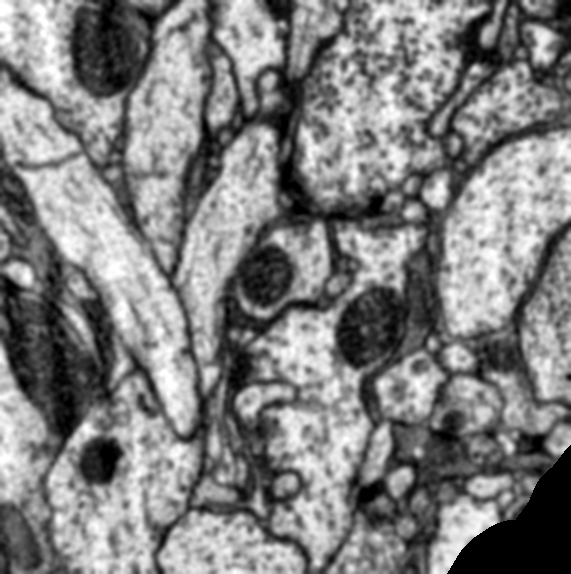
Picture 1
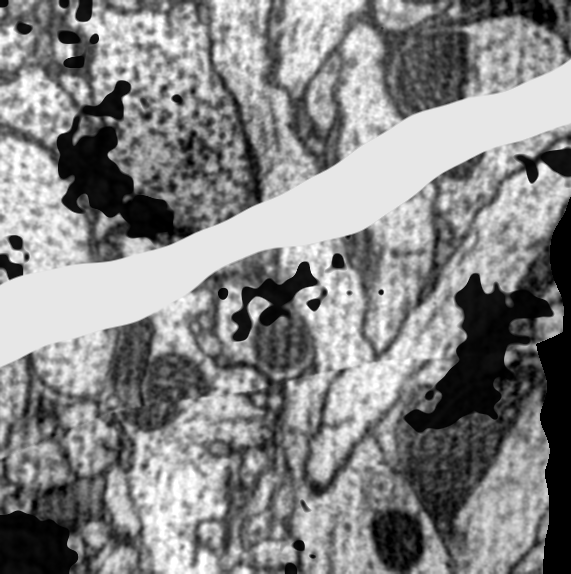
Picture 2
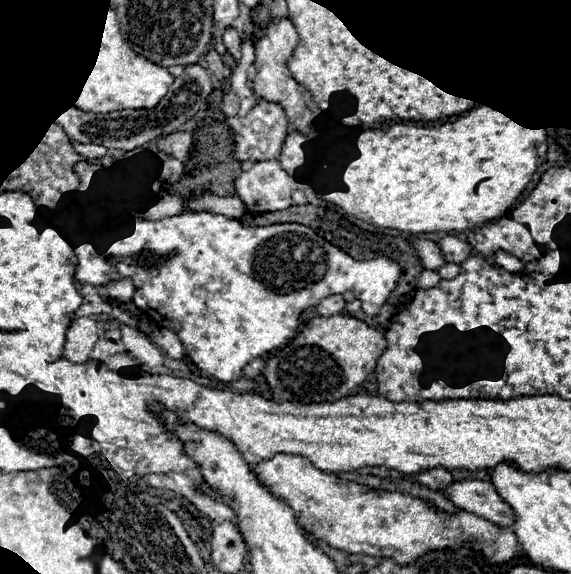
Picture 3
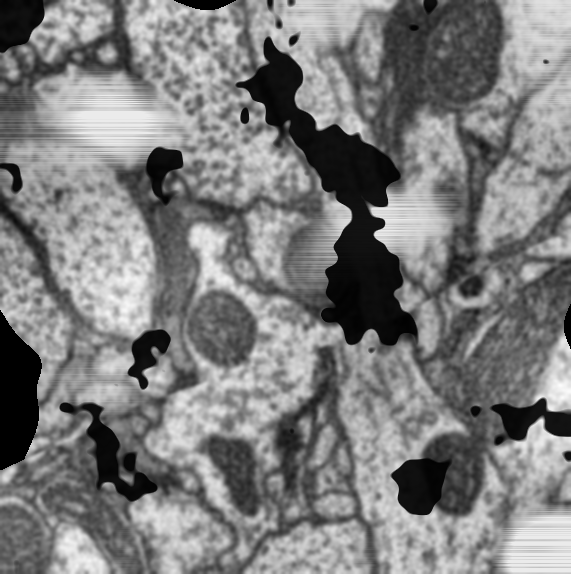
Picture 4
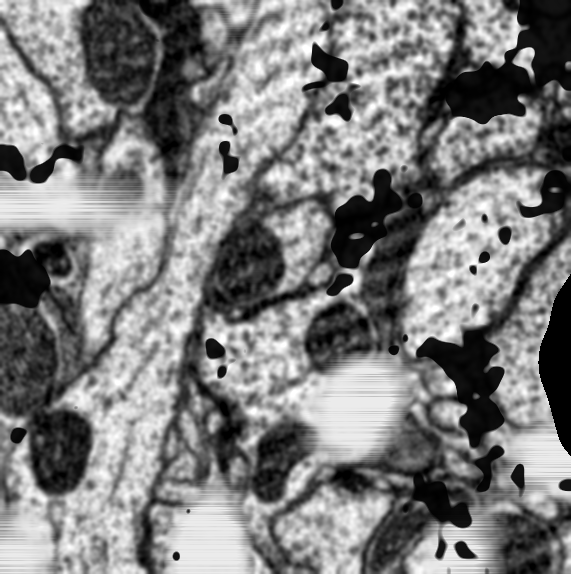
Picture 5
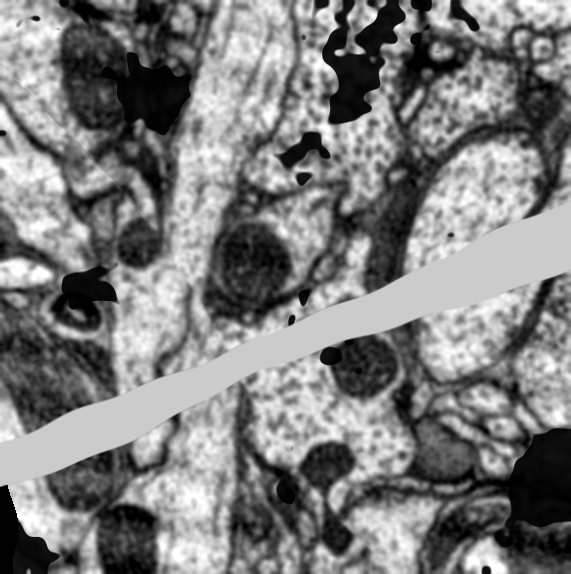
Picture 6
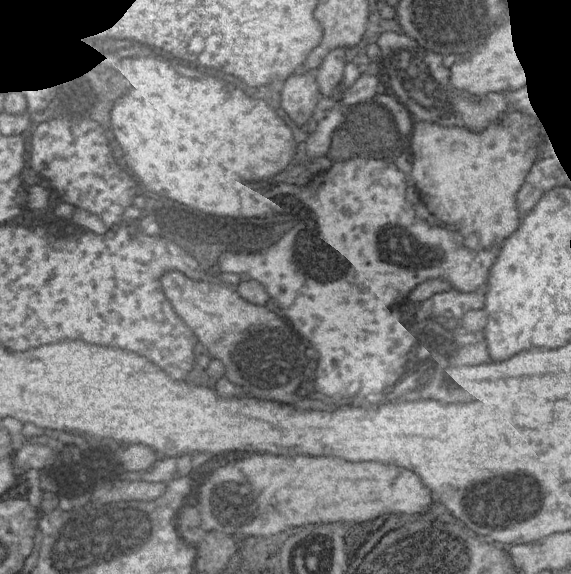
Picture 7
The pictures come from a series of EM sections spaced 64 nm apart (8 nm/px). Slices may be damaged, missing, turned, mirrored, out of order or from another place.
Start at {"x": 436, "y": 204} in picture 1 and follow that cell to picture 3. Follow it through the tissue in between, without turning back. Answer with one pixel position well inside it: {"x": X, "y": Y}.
{"x": 454, "y": 249}

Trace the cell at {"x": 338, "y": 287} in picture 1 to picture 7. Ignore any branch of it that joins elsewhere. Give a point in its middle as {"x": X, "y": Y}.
{"x": 251, "y": 290}

